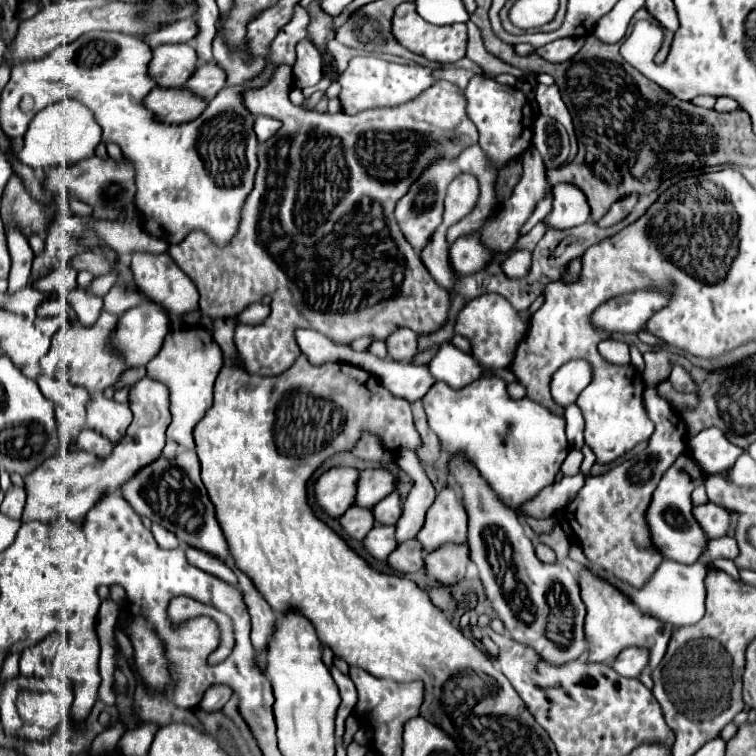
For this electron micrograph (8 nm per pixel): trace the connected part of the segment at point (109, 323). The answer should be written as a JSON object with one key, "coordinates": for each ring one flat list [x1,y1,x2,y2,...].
{"coordinates":[[101,312,99,320,93,326,79,326,79,322,67,322,61,326,61,330,55,334,51,350,47,352,47,356,41,360,41,368,45,372,51,374,67,374,67,378,77,384,87,388,91,394,103,392,105,388,113,386,119,378,119,374,125,370,125,364,121,358,109,354,107,346,107,338,109,338,109,330,113,330,117,324,117,316,109,314,109,312]]}

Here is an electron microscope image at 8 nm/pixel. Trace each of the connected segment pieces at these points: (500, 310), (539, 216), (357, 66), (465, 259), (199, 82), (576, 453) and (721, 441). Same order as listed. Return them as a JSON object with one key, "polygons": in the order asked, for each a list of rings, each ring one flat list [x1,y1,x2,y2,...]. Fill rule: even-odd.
{"polygons":[[[482,294,467,302,455,320,455,332,465,336,471,342,471,356,485,368,485,370,501,370,507,368,513,360,515,348,519,340,525,336,527,328,519,320,517,310,505,302,505,298,498,294]],[[546,195,546,197,538,203,533,214,530,216,527,222,540,222,549,214,552,210,553,195]],[[357,56,349,62,347,70,339,76,339,84,341,84,339,100,341,100,343,112,357,114,369,108,399,106,419,96,431,84,435,84,435,78,431,76,431,68,425,68,425,66,401,66,401,64,385,62,373,56]],[[475,232,457,238,449,246,449,260,457,276,467,276,479,272,491,260,491,252,479,242,479,234]],[[201,64,195,72,193,78,189,78,189,82,183,86,185,90,189,90,191,94,199,96,201,100,209,102,215,98,215,94,225,86,225,72,215,64]],[[573,448,573,450,567,454,567,458,565,458,563,466,561,466,561,472,563,472,563,476,577,474,577,472,579,472,579,466,581,466,581,462,583,462,583,454,581,454,581,450]],[[707,428,701,434,691,436,689,448,693,458,701,462,703,470,709,474,727,470,743,454,743,450,739,446,733,446,717,428]]]}

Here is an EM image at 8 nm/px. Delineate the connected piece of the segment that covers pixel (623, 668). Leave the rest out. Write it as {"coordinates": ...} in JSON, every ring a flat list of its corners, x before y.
{"coordinates":[[625,648,621,650,621,654,611,662,611,668,617,670,617,674,625,676,625,678,637,678,641,674,641,670,647,666,649,660,649,652,643,648]]}

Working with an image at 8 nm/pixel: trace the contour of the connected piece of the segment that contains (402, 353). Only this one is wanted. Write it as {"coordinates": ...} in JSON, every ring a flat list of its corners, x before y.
{"coordinates":[[397,328,394,334,387,336,389,358,407,362,417,354,417,334,408,328]]}

